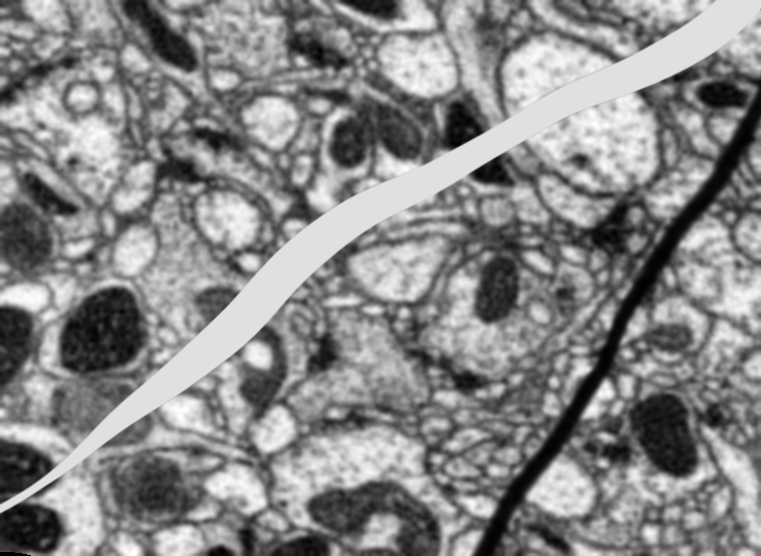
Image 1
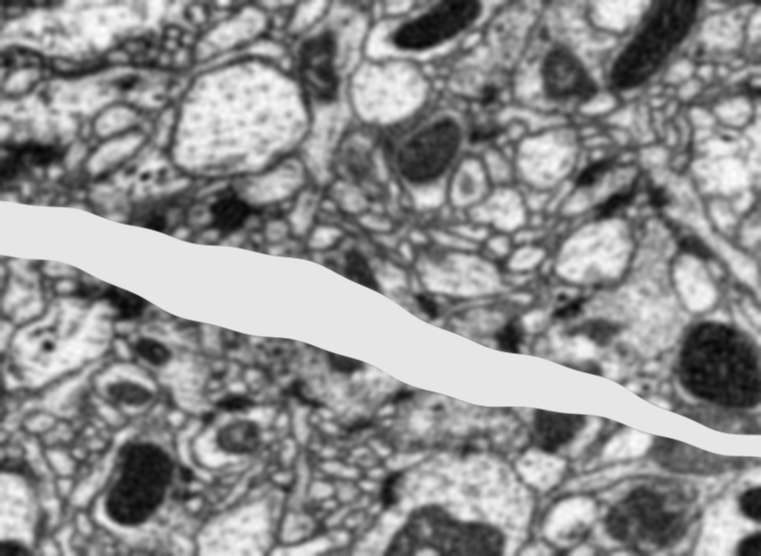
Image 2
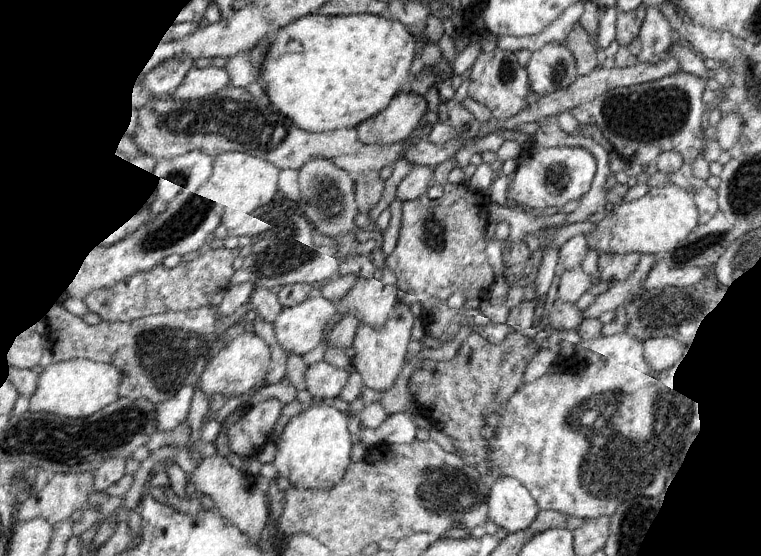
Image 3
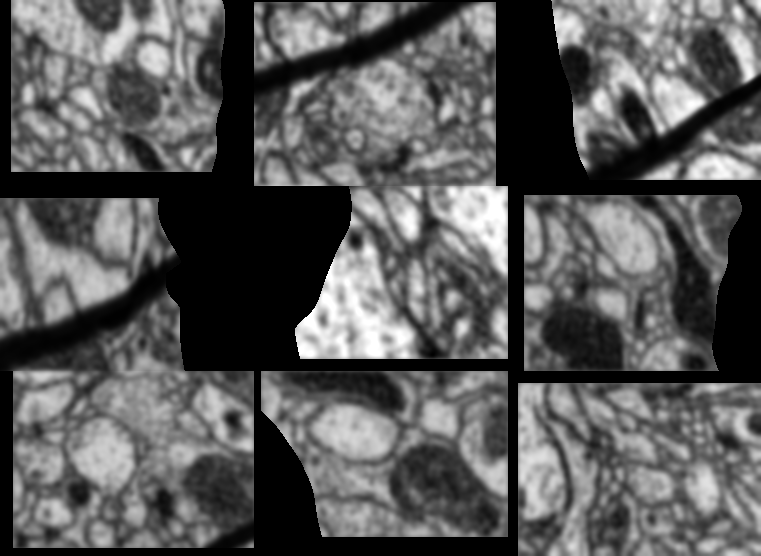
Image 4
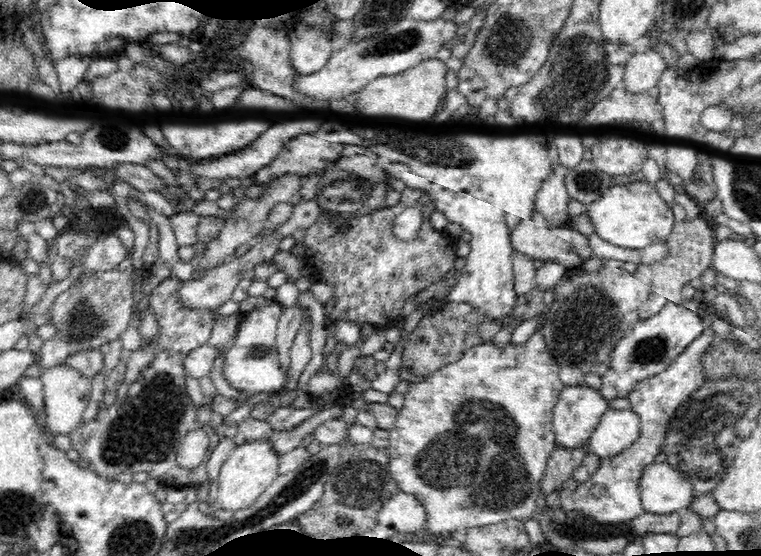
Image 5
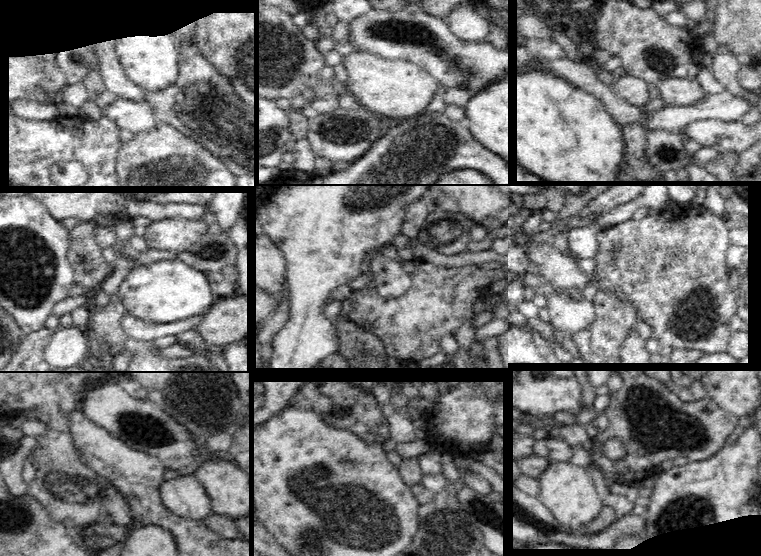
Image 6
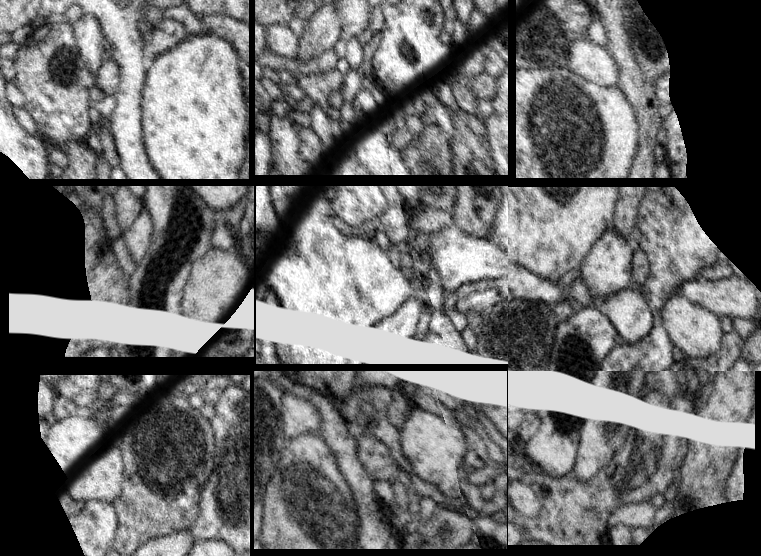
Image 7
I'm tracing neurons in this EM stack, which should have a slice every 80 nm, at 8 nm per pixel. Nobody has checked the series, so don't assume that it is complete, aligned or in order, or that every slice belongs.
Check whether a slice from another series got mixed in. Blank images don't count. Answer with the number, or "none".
none

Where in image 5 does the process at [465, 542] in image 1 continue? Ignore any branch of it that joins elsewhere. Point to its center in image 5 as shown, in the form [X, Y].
[403, 513]

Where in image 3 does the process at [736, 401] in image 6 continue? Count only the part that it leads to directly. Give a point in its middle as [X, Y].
[656, 33]

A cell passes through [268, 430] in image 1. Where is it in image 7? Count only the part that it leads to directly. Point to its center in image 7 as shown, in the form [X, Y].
[606, 269]

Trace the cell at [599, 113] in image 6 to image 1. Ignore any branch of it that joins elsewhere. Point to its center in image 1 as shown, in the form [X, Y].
[594, 129]

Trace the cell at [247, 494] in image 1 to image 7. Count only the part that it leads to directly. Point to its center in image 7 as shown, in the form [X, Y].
[631, 315]

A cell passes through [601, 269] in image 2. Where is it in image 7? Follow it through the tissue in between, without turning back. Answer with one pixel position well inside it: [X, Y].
[438, 448]

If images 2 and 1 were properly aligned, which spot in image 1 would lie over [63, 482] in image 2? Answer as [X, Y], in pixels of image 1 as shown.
[745, 442]

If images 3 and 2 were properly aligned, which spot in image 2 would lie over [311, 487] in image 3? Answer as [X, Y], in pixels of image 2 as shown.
[635, 266]

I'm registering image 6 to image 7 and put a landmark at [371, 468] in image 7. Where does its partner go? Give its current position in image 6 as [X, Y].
[168, 231]

